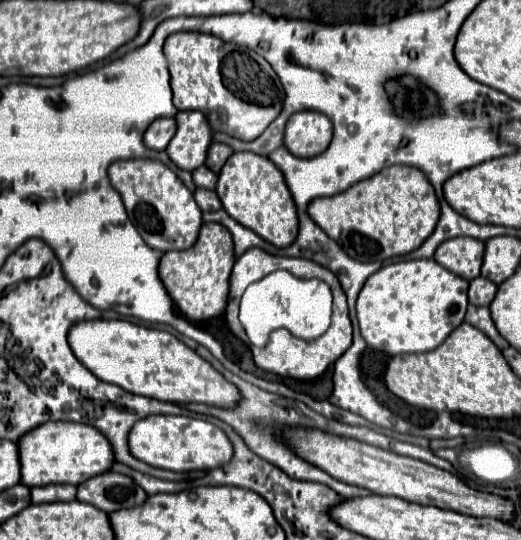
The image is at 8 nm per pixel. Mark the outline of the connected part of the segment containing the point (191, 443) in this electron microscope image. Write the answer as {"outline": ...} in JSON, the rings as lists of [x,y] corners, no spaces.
{"outline":[[[150,415],[148,419],[140,419],[132,427],[128,443],[136,459],[168,471],[216,469],[230,463],[234,455],[234,447],[222,429],[208,421],[184,415]]]}

